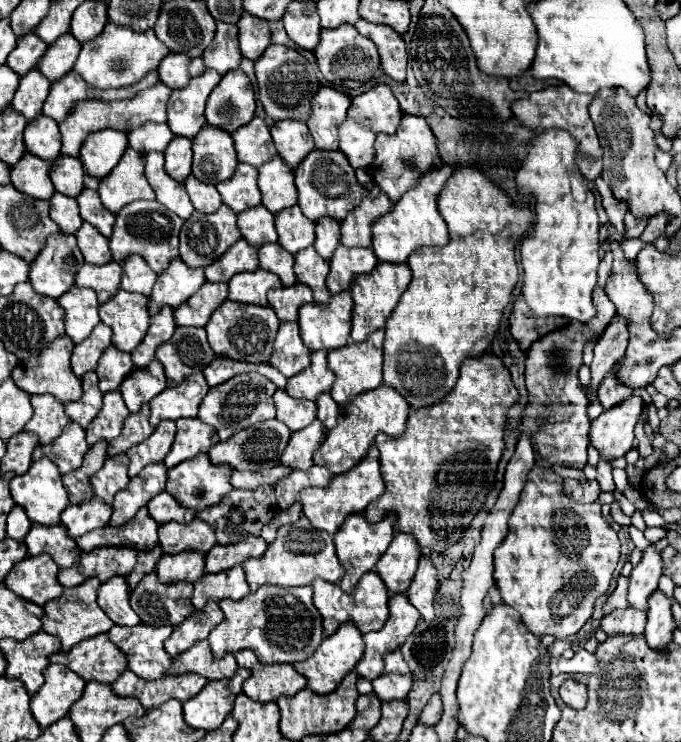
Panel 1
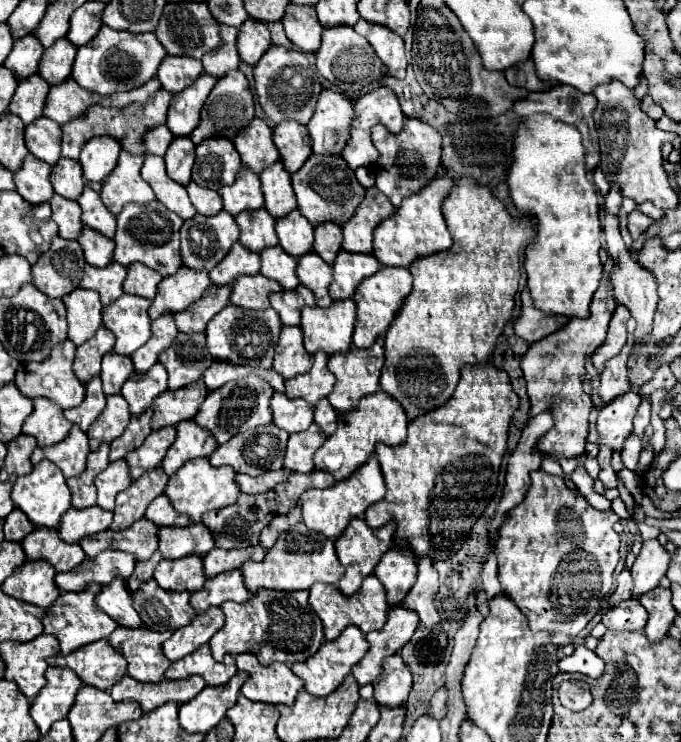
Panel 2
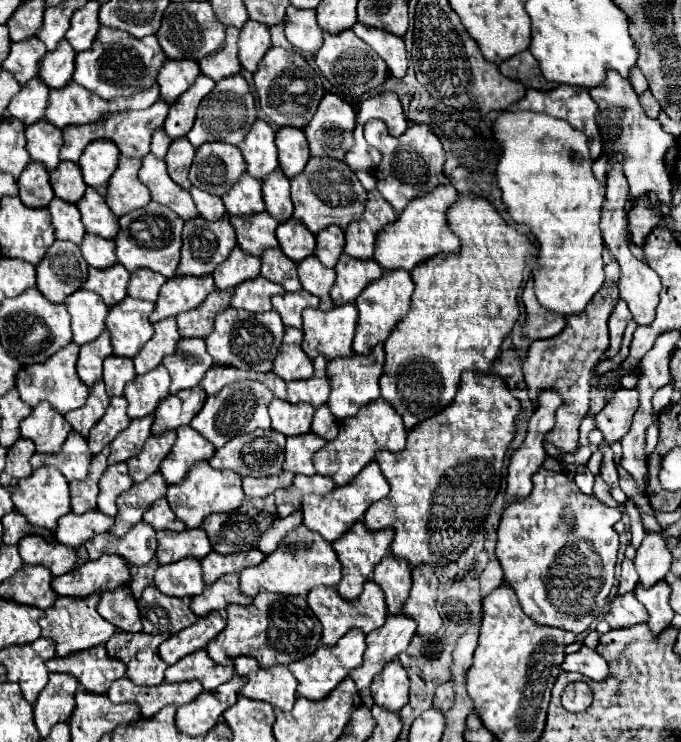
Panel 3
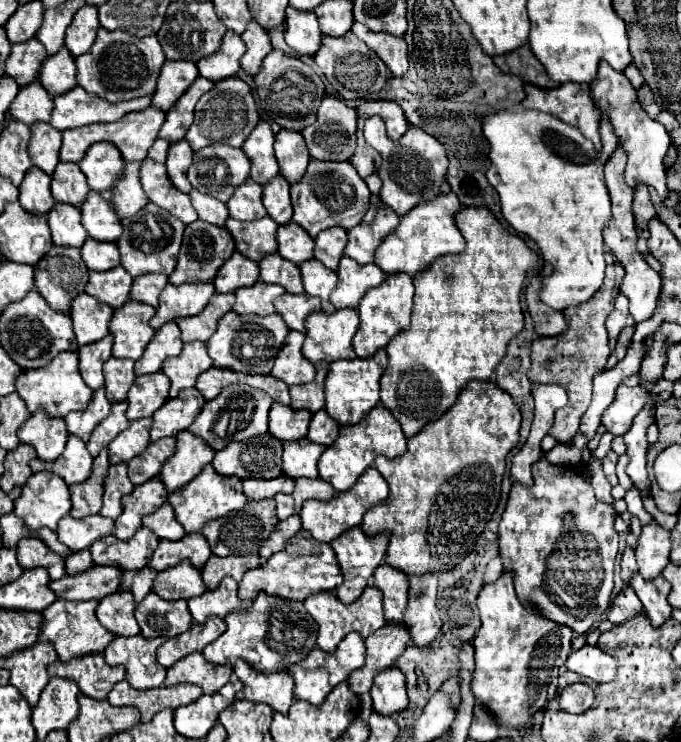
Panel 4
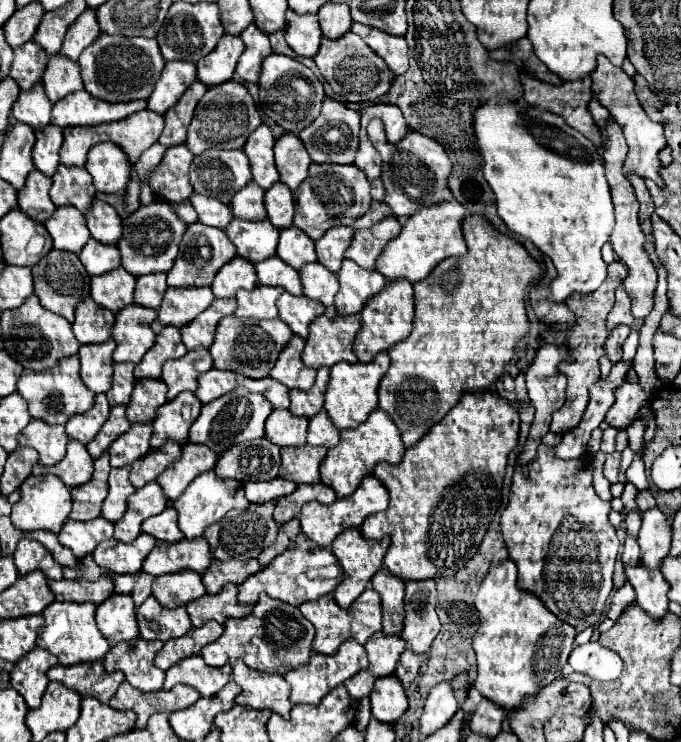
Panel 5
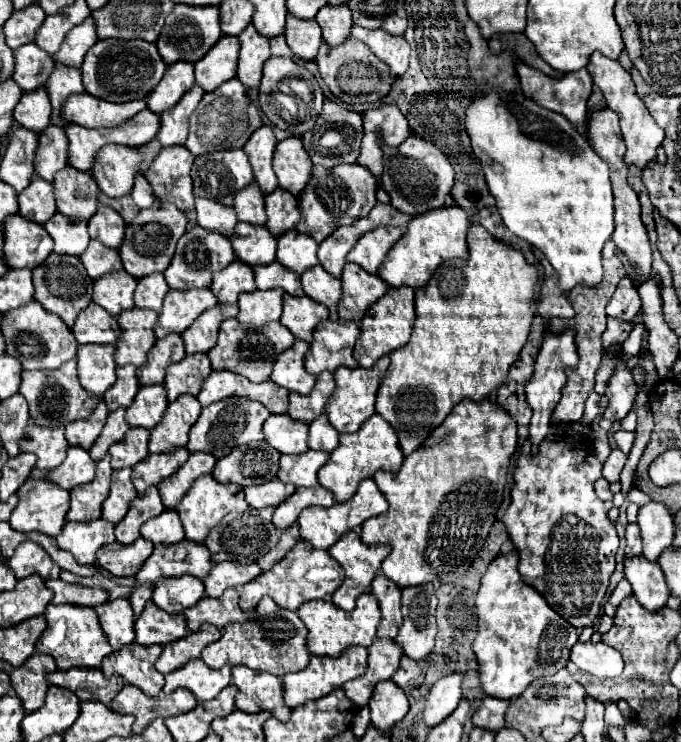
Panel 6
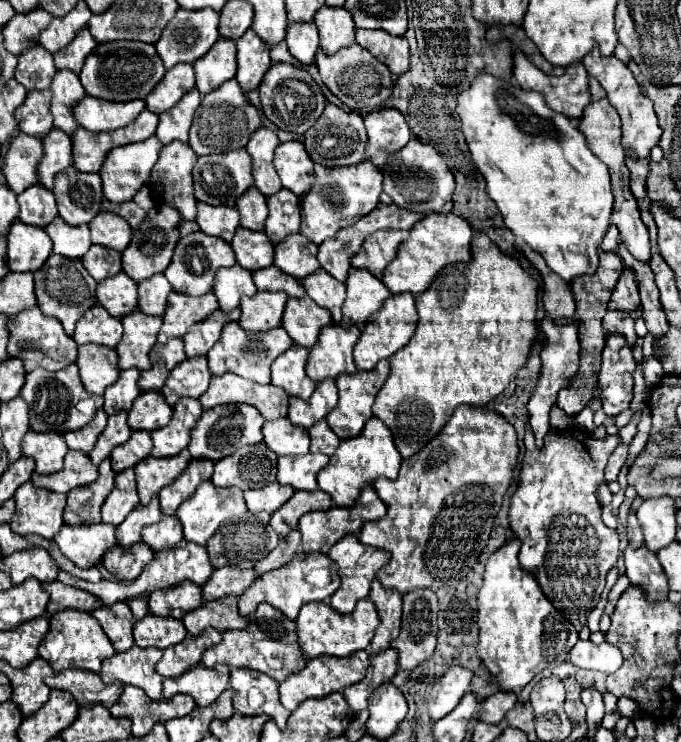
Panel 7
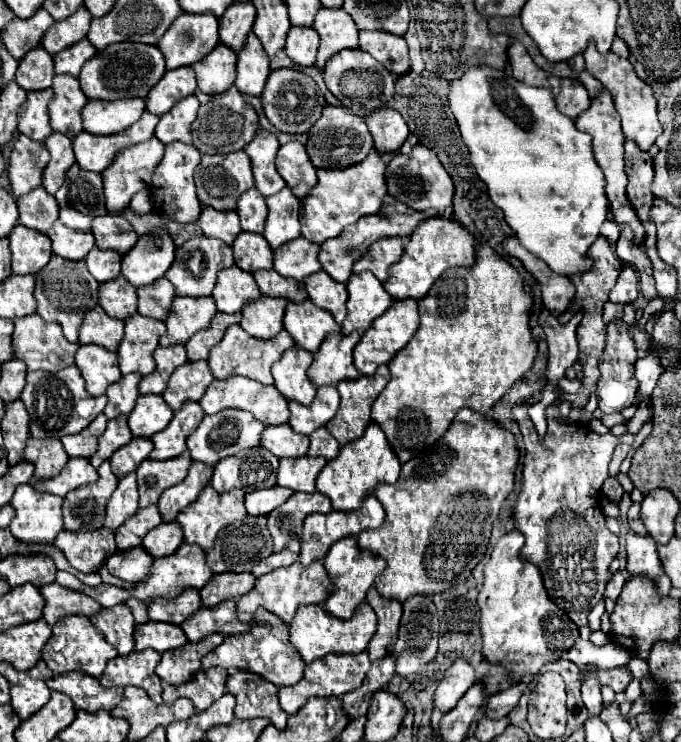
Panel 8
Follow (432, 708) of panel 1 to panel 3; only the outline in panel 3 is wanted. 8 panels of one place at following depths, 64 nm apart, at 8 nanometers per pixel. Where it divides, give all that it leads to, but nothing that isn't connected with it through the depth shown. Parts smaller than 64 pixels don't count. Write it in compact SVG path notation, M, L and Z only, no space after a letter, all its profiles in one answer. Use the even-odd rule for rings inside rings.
M444 682L436 688L434 694L434 704L436 708L440 708L444 714L450 710L450 706L454 704L454 690L452 690L452 682Z

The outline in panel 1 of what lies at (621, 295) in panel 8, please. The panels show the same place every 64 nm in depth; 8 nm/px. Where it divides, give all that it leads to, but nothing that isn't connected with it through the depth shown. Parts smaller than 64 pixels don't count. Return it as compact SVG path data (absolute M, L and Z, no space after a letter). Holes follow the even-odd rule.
M616 316L612 320L612 324L608 324L608 328L604 330L602 338L598 340L596 348L594 348L594 360L590 364L590 390L596 394L600 382L604 380L604 376L612 370L612 364L616 364L624 352L626 352L626 344L628 344L628 330L626 330L626 322Z

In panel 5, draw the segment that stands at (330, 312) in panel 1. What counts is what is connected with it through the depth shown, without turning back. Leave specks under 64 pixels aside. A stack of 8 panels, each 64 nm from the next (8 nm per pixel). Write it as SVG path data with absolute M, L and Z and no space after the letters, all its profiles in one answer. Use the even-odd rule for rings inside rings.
M318 316L310 324L310 334L302 352L302 360L310 368L334 366L338 362L356 364L358 358L352 352L354 336L360 330L360 320L352 316L336 316L334 320Z

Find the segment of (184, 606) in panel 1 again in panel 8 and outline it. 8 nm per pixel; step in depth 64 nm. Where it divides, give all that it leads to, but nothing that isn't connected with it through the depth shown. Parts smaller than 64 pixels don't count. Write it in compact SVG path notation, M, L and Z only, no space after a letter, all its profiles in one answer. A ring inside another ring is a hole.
M154 620L138 624L134 630L134 640L136 640L136 650L154 648L160 654L172 648L180 648L180 644L188 642L184 630L178 624L160 624Z

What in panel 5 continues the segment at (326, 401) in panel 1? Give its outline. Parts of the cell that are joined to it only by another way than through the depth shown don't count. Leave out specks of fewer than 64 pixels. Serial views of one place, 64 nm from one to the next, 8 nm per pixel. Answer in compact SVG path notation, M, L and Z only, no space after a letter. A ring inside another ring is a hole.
M320 410L310 420L310 426L308 426L308 444L334 448L338 444L338 440L340 440L340 434L338 432L340 430L336 430L336 426L328 418L328 414L324 410Z

